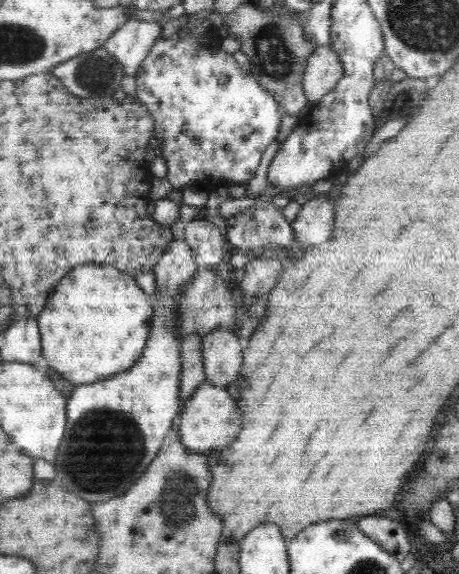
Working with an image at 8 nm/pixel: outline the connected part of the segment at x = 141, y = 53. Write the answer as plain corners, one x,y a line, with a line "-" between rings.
128,20
124,26
110,34
104,47
120,63
124,74
135,75
152,45
160,37
160,32
162,24
158,21

